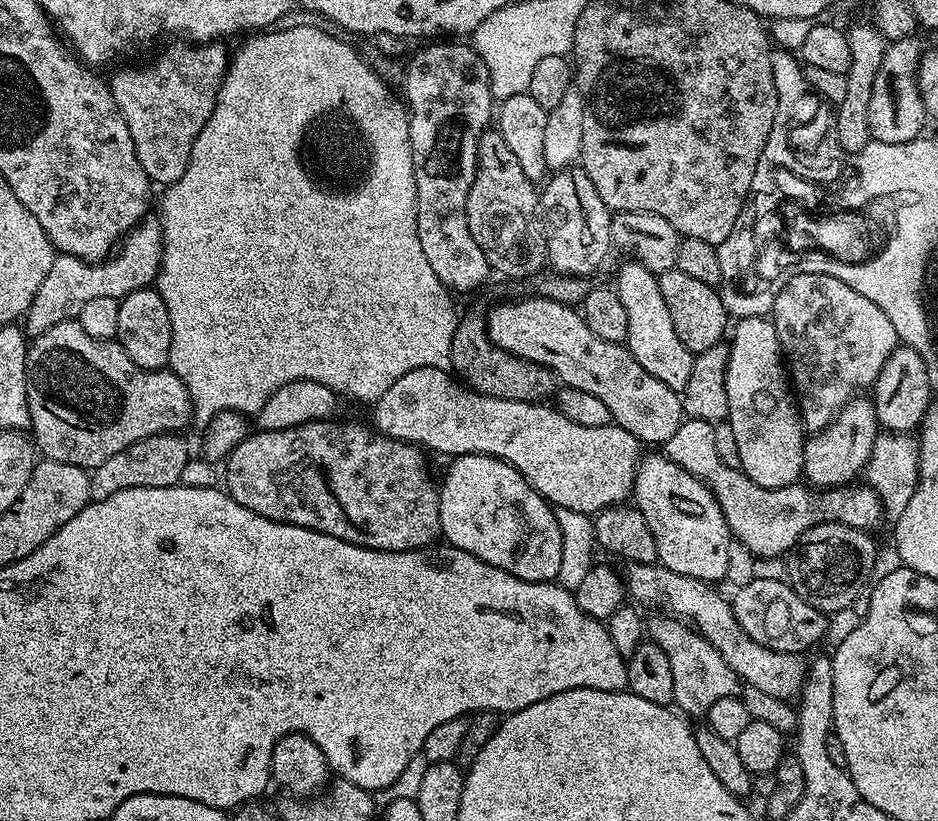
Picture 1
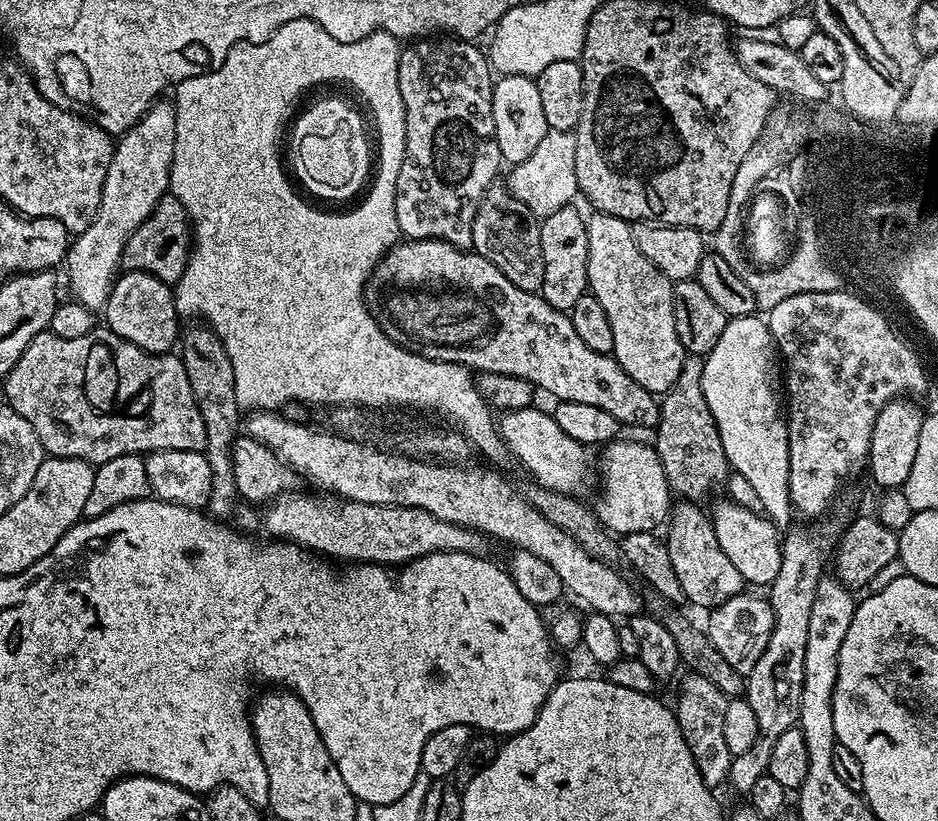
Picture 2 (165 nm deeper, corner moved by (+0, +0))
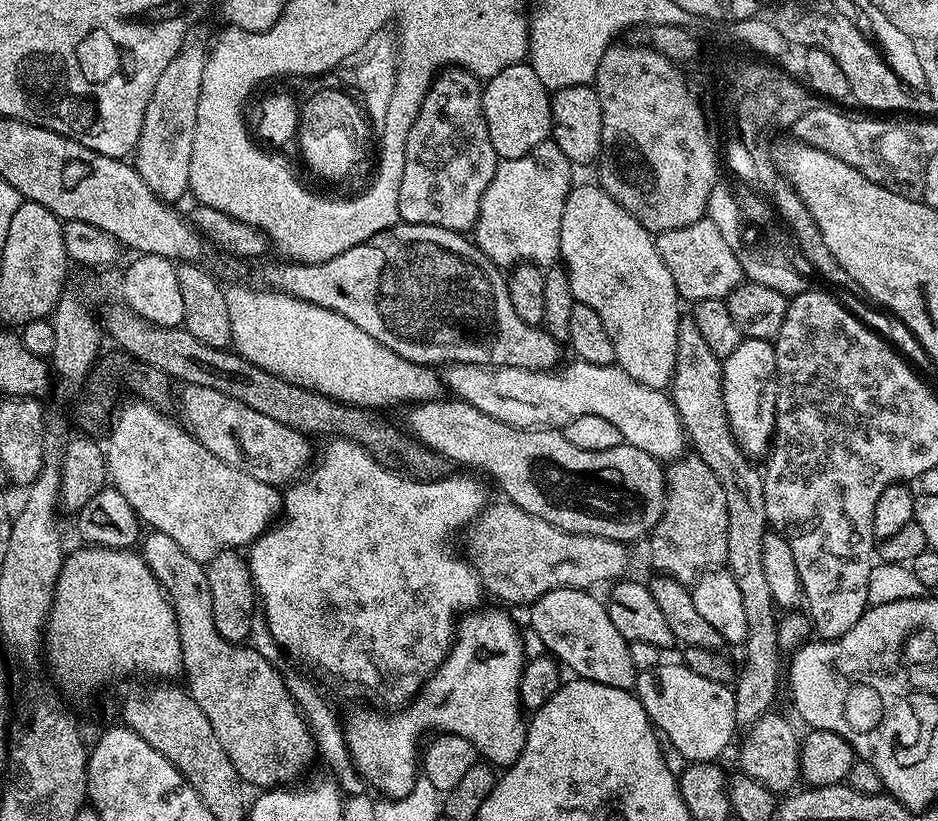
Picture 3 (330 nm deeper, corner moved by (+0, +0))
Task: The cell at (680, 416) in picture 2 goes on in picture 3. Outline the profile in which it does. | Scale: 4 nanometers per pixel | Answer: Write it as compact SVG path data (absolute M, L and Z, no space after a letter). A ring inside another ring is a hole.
M684 454L671 461L664 474L664 484L668 487L664 513L647 537L648 556L657 573L691 586L700 575L719 569L728 559L726 494L716 472L695 454Z

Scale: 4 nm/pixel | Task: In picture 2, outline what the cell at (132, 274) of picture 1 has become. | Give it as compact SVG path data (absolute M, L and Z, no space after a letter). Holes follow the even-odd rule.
M169 194L160 199L150 218L146 218L146 222L142 222L138 230L134 230L130 242L126 242L122 264L125 269L149 272L163 284L175 286L178 278L182 278L182 270L186 270L193 243L192 221L188 219L182 202Z

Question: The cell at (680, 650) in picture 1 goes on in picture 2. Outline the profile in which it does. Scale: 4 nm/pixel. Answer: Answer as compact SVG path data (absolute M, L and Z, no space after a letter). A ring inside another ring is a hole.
M693 671L680 684L680 697L674 703L676 721L682 730L682 738L686 738L686 746L690 746L690 754L694 754L694 766L698 766L698 774L702 774L702 782L713 790L727 781L730 774L732 755L726 746L726 738L722 734L722 725L726 714L729 697L722 690L707 681L702 674Z

